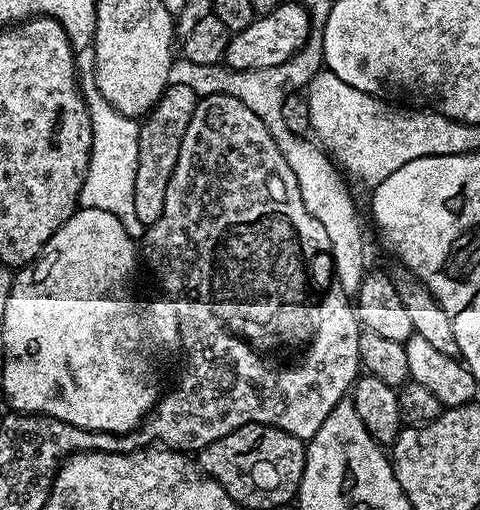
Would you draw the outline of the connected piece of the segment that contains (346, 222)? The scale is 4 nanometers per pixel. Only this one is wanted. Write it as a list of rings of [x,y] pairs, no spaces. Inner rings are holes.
[[[312,33],[304,42],[304,48],[294,53],[294,57],[290,57],[288,61],[282,61],[282,65],[274,65],[270,69],[261,71],[233,71],[231,67],[220,63],[194,65],[194,61],[180,57],[173,62],[168,74],[168,82],[187,85],[189,89],[194,89],[197,97],[205,95],[234,97],[242,101],[242,105],[246,105],[250,113],[257,115],[262,125],[266,125],[286,165],[290,165],[290,169],[294,169],[294,177],[298,177],[298,193],[302,193],[302,205],[306,205],[310,217],[314,217],[314,221],[320,222],[322,229],[326,229],[326,237],[330,237],[332,260],[336,266],[336,281],[344,290],[345,295],[352,297],[355,296],[366,274],[364,235],[360,232],[360,217],[356,213],[356,205],[347,187],[335,172],[338,172],[337,166],[323,146],[317,145],[311,138],[290,133],[285,119],[282,118],[282,103],[286,89],[307,88],[308,82],[323,67],[324,41],[319,34]]]

